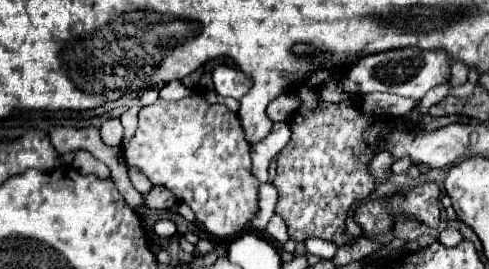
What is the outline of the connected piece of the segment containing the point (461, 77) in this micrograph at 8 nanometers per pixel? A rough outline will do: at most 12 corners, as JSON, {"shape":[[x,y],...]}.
{"shape":[[451,64],[451,86],[467,82],[467,66]]}

